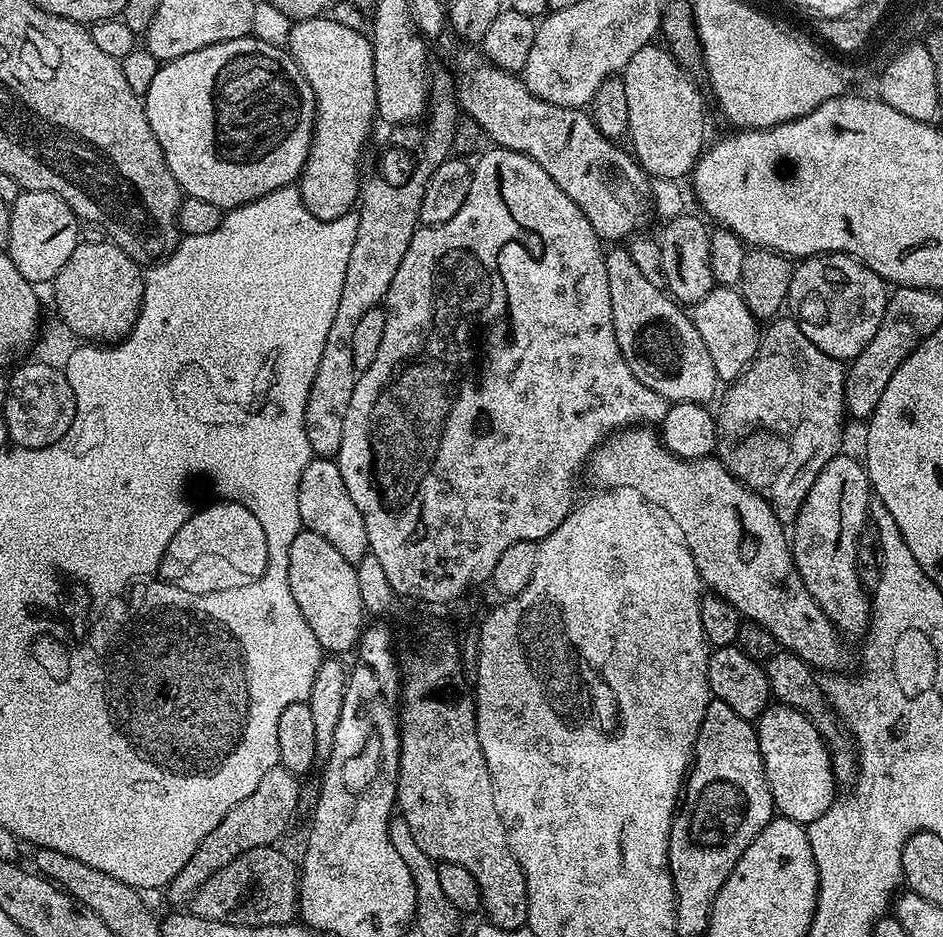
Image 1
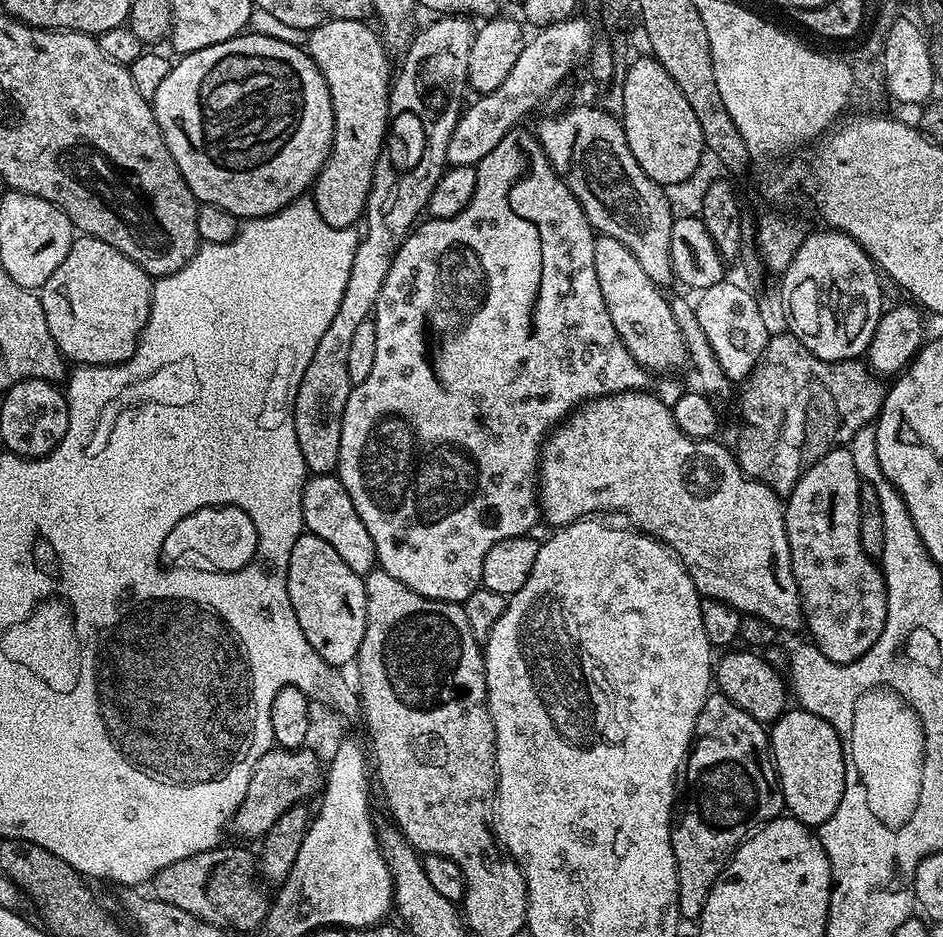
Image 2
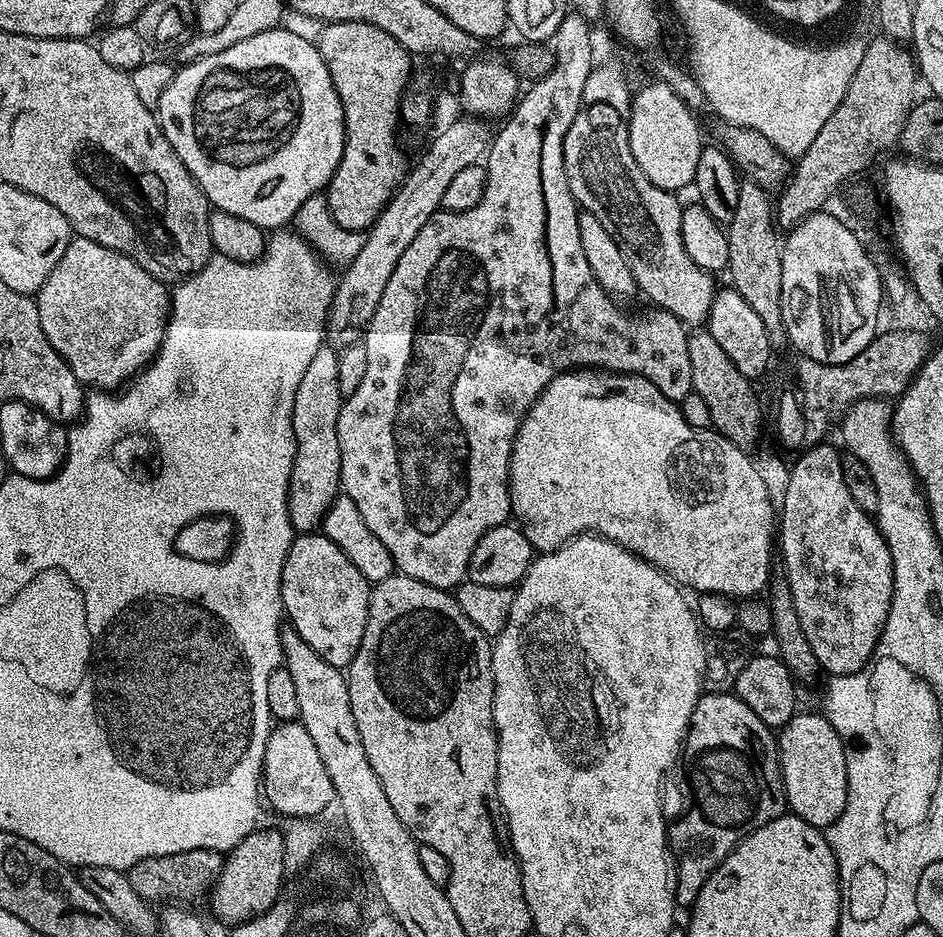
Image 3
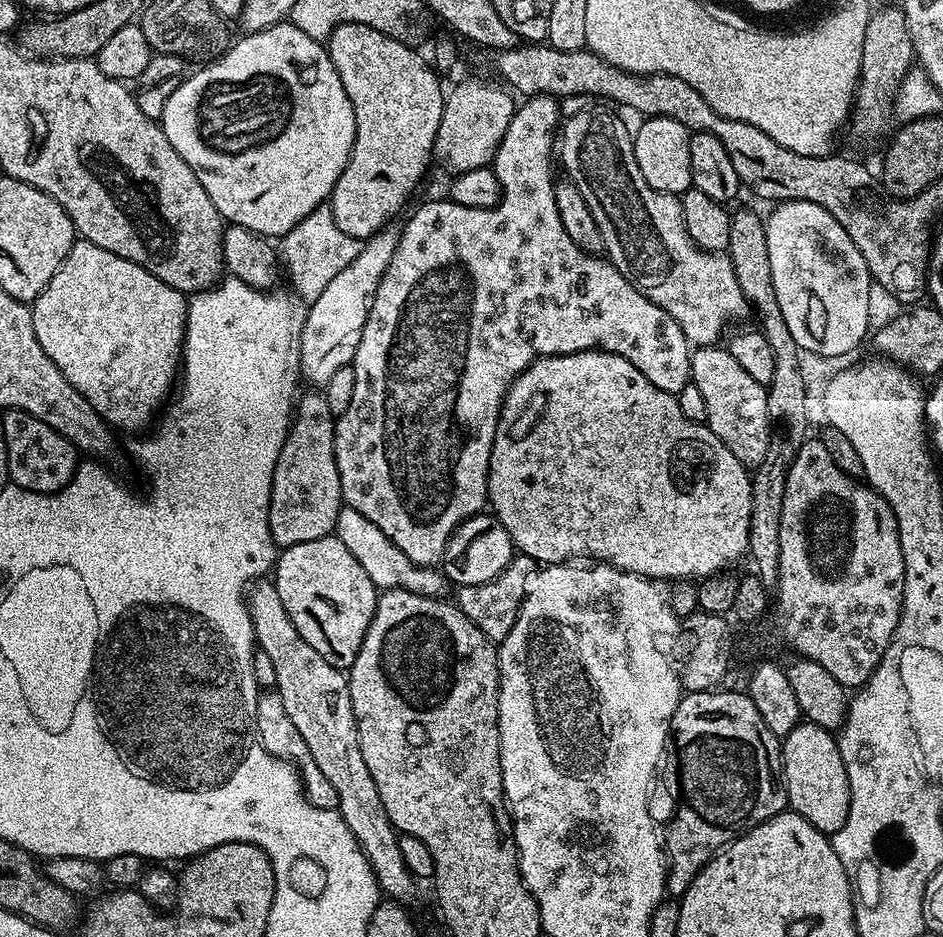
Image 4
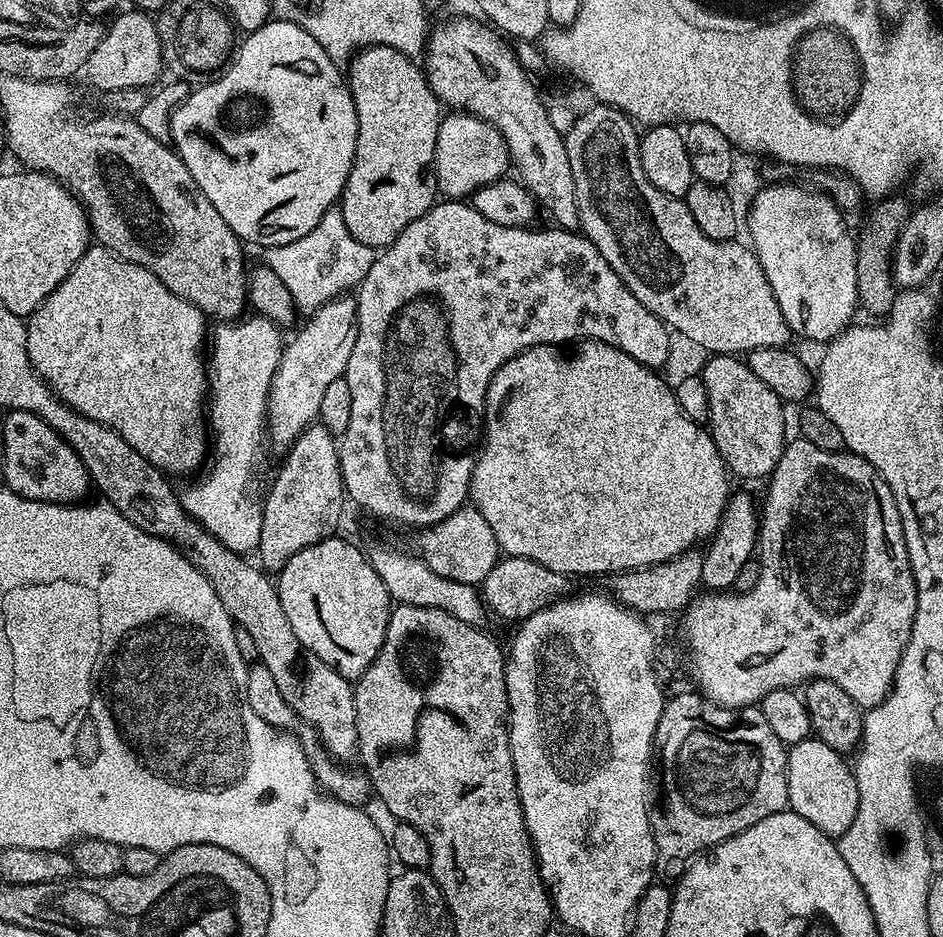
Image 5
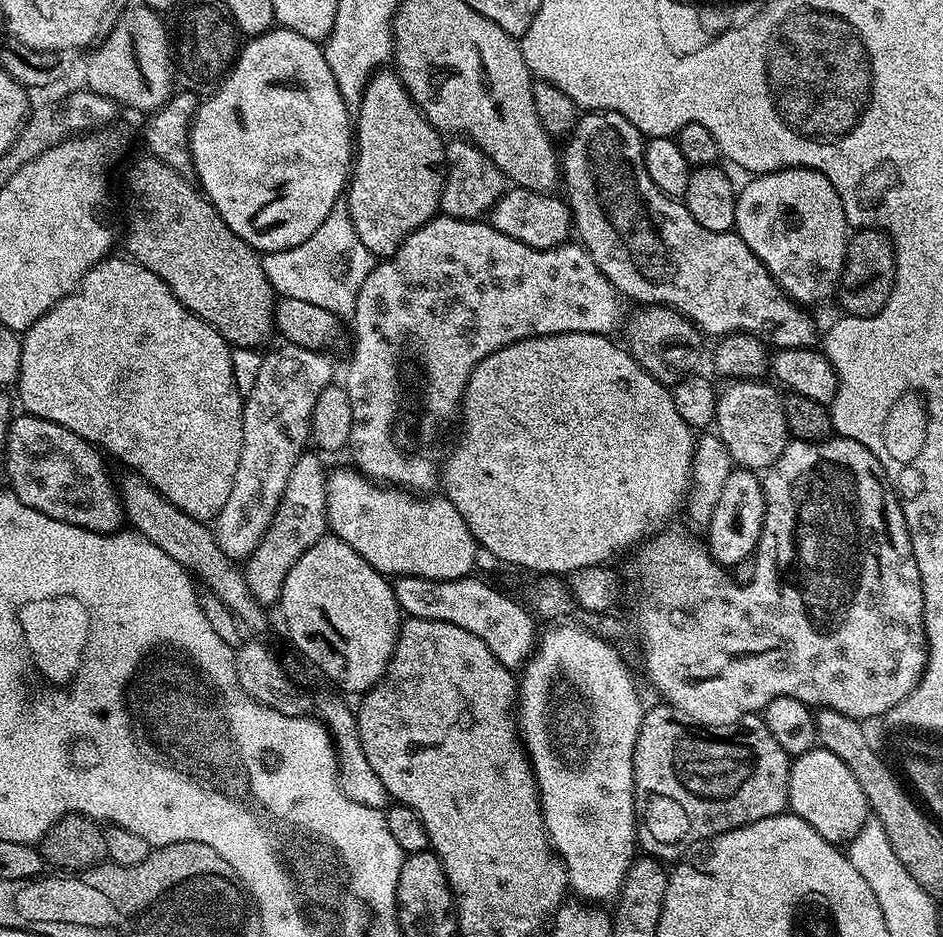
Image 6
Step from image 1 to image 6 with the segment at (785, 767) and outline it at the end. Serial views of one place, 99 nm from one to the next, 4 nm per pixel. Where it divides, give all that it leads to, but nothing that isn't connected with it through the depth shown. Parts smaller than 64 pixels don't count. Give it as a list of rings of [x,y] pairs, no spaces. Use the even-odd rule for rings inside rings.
[[[819,746],[795,757],[791,765],[788,808],[802,817],[811,828],[818,830],[818,834],[822,834],[826,842],[837,846],[847,845],[848,841],[860,833],[870,816],[862,786],[858,786],[858,778],[854,778],[854,774],[846,770],[846,762],[842,762],[838,754],[830,754],[830,750]]]

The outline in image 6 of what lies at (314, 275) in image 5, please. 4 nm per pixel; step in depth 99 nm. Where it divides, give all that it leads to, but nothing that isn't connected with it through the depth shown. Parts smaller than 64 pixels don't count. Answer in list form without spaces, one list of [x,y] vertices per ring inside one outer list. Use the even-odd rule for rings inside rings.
[[[344,198],[334,202],[334,210],[326,214],[326,222],[306,242],[275,253],[271,260],[266,268],[268,280],[280,296],[302,298],[302,302],[322,306],[322,310],[330,310],[341,318],[351,317],[356,311],[358,290],[362,290],[362,282],[366,282],[366,274],[370,274],[374,263],[372,252],[362,246],[362,238],[354,230]]]

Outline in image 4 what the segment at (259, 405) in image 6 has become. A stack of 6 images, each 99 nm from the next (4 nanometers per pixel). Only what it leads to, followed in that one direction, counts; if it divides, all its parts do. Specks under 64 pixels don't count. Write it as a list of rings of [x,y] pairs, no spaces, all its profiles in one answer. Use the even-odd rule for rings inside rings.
[[[392,226],[383,228],[363,241],[358,258],[354,258],[354,262],[341,270],[326,285],[326,290],[308,304],[308,317],[300,339],[300,367],[303,375],[316,383],[313,385],[324,385],[336,371],[342,370],[342,366],[352,363],[358,342],[362,342],[362,330],[370,306],[374,306],[382,274],[386,274],[386,266],[390,266],[390,258],[394,258],[394,250],[400,241],[400,232],[394,229]]]

